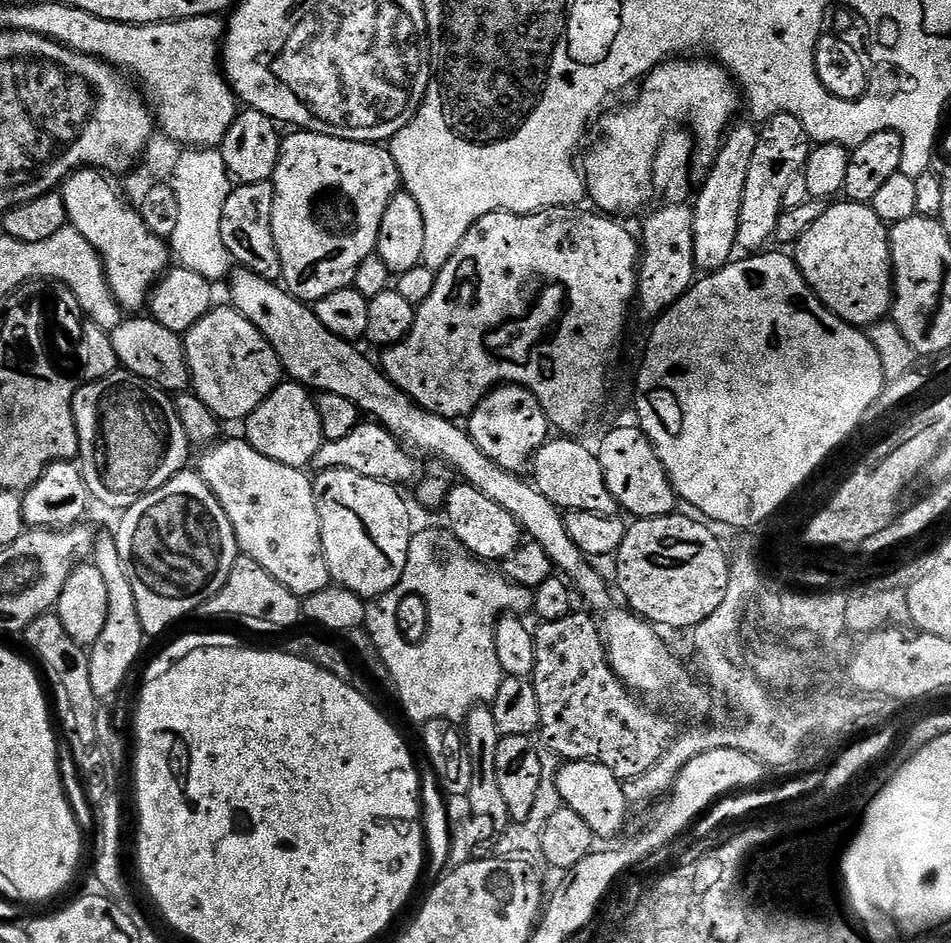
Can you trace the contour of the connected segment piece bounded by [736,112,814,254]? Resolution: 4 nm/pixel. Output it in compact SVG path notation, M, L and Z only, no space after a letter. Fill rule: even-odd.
M775 113L768 129L760 132L760 142L750 164L750 174L746 180L746 194L742 198L742 214L738 222L737 249L748 254L756 254L765 247L769 239L775 237L782 213L785 211L784 195L786 186L796 176L803 173L814 147L814 141L806 134L806 126L790 114Z

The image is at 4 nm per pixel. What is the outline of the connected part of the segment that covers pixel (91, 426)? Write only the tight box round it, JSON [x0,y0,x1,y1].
[72,370,190,510]

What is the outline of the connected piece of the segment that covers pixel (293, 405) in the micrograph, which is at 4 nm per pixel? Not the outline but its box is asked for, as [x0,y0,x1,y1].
[244,382,325,470]

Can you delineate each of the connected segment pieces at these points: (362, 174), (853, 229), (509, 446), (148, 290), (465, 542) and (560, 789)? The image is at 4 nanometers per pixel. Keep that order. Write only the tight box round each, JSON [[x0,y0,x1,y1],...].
[[271,130,401,302],[794,203,894,326],[466,384,550,474],[62,167,170,310],[446,482,522,562],[556,760,630,837]]

